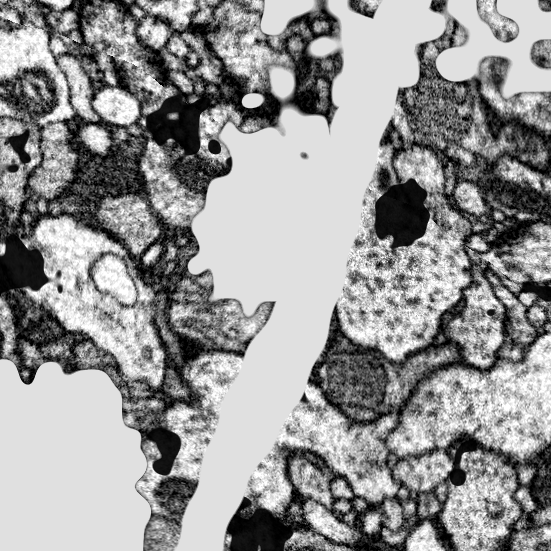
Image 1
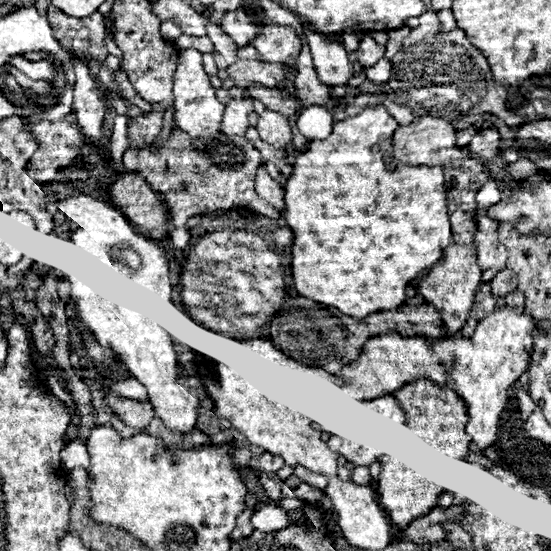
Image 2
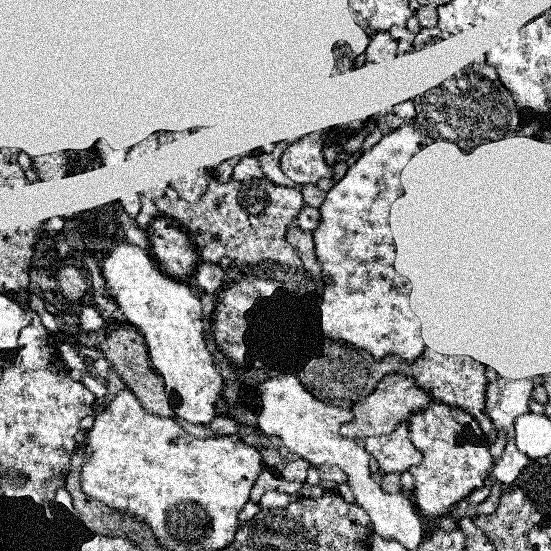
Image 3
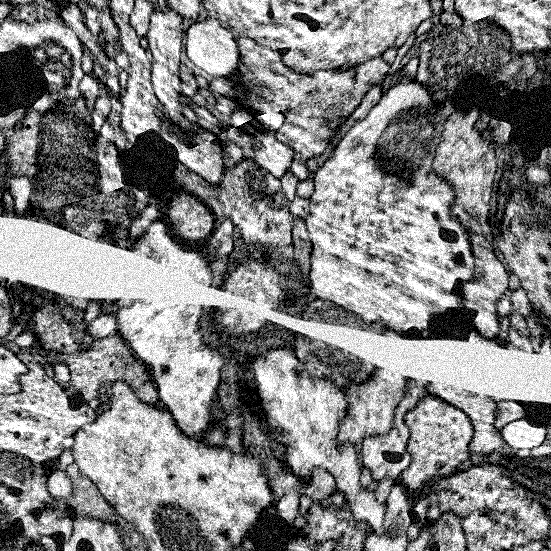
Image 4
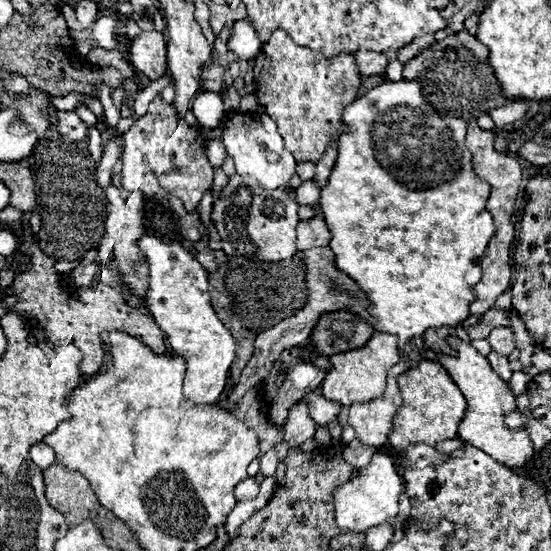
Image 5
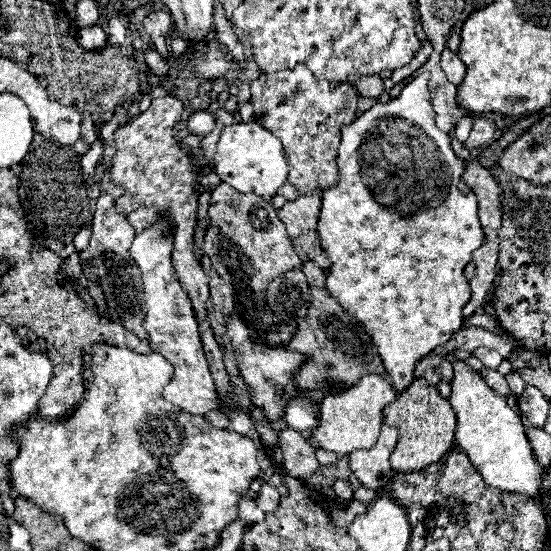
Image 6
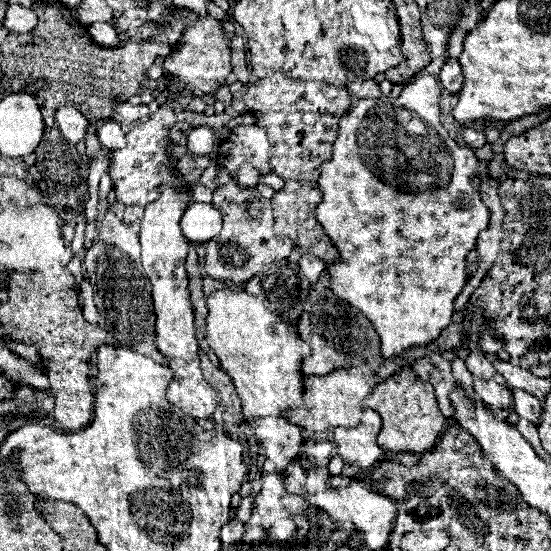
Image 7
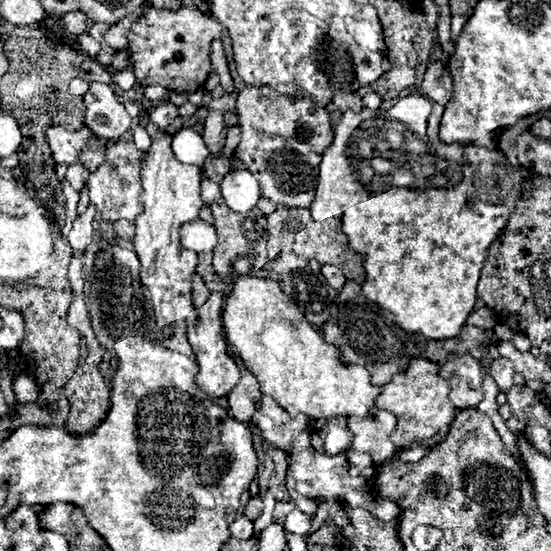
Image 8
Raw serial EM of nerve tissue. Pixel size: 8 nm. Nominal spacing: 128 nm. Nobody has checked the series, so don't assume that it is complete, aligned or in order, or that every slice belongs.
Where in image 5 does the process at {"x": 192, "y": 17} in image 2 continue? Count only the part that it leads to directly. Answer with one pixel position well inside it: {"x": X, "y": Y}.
{"x": 147, "y": 55}

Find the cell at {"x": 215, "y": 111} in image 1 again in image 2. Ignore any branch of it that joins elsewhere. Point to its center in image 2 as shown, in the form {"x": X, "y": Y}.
{"x": 235, "y": 116}

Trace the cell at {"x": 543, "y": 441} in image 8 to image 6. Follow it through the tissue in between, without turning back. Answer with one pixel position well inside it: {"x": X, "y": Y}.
{"x": 542, "y": 443}

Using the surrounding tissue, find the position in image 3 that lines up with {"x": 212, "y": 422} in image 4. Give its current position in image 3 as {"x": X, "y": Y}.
{"x": 222, "y": 421}

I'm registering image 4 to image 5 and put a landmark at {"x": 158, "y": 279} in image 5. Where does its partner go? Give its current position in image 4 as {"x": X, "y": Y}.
{"x": 158, "y": 311}

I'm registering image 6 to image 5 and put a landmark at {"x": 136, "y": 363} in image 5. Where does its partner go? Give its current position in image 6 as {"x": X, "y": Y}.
{"x": 116, "y": 377}

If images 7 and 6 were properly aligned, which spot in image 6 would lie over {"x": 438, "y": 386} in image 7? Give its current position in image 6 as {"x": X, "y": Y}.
{"x": 447, "y": 392}

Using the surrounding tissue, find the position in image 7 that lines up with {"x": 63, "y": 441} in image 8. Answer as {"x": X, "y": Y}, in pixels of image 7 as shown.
{"x": 53, "y": 445}

